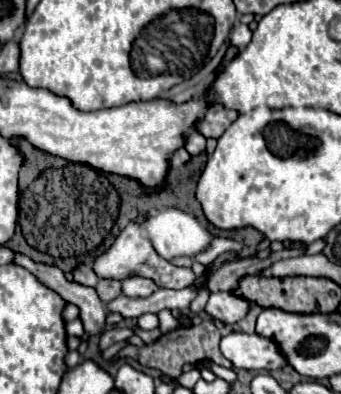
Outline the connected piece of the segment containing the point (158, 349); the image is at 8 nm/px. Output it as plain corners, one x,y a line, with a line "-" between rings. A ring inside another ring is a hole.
252,305
244,319
240,319
240,321
234,323
234,325
226,325
224,329
218,329
212,319
204,319
200,325
192,325
192,327
178,327
178,329
174,329
174,331
162,335
162,337
160,337
158,341
154,341
152,345
144,345
144,347
140,347
140,349
134,347
134,345
124,347
124,349
120,351
120,357
132,357
132,359
136,359
140,365
154,367
154,369
158,369
160,373
168,373
170,377
180,377
182,365
186,365
186,363
194,365
194,363
200,363
200,361
204,361
204,359
210,359
210,361
214,361
214,363
218,363
218,365
222,365
222,367
226,367
226,369
230,369
232,363
220,353
220,347
218,347
218,345
220,345
220,337
224,337
224,335
228,335
228,333
232,333
232,331
254,333
256,317
260,315
260,311
262,311
262,309
260,309
258,305

